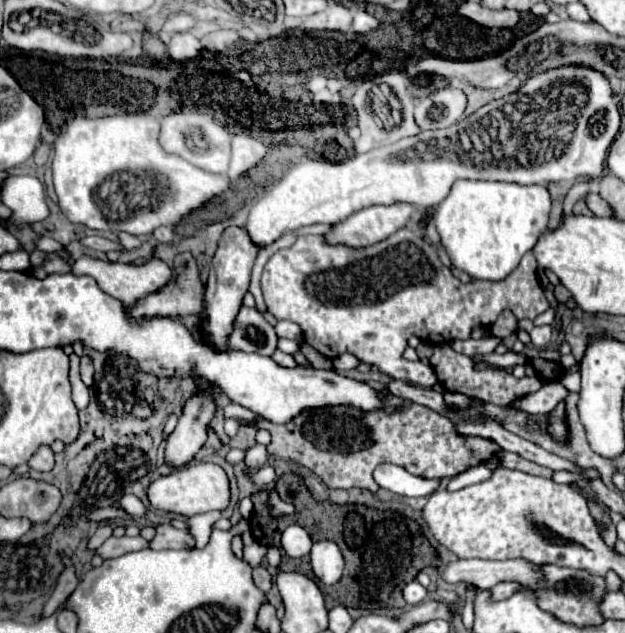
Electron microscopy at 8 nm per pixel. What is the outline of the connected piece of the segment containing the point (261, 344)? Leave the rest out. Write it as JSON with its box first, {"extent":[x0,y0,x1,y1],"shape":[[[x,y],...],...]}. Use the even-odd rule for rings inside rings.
{"extent":[228,306,278,356],"shape":[[[242,306],[234,322],[234,332],[228,338],[228,346],[232,350],[272,356],[276,344],[278,344],[278,334],[274,326],[270,326],[258,310]]]}

